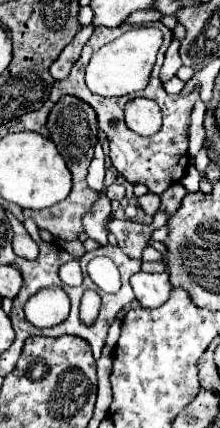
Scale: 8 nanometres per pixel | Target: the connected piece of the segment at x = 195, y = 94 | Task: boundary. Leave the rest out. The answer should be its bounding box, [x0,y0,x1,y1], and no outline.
[49,21,201,194]

